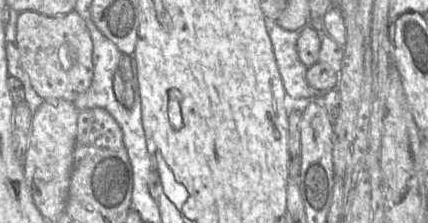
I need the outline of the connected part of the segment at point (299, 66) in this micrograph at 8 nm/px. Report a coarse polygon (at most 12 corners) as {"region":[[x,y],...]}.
{"region":[[265,17],[284,90],[292,98],[321,97],[299,59],[301,30]]}

